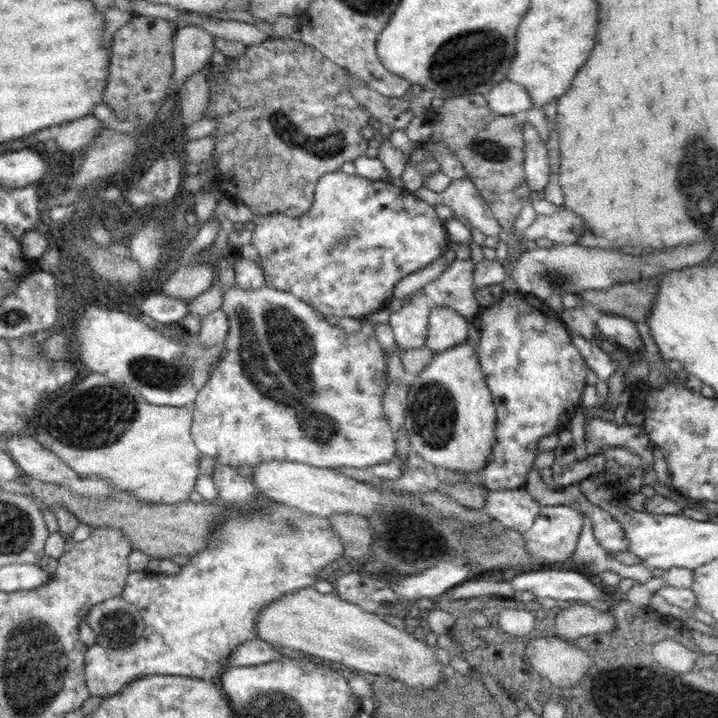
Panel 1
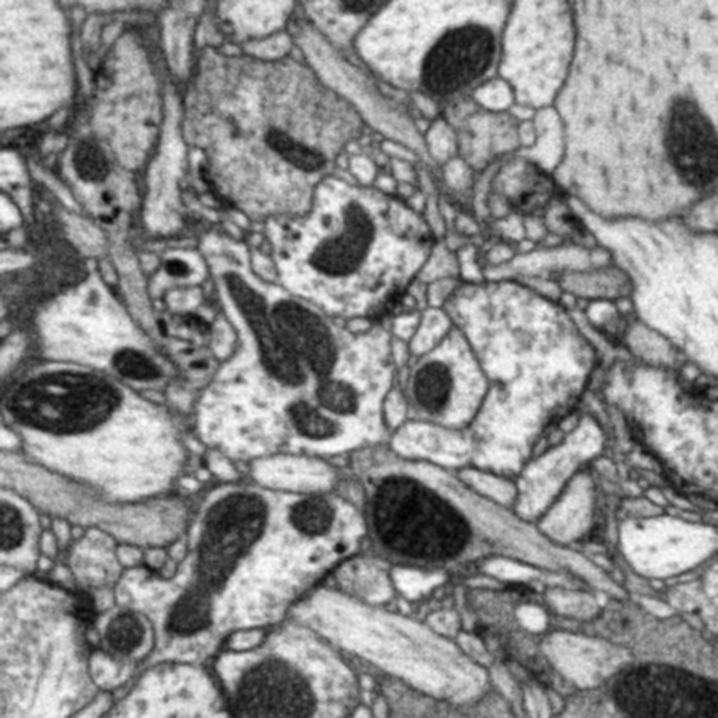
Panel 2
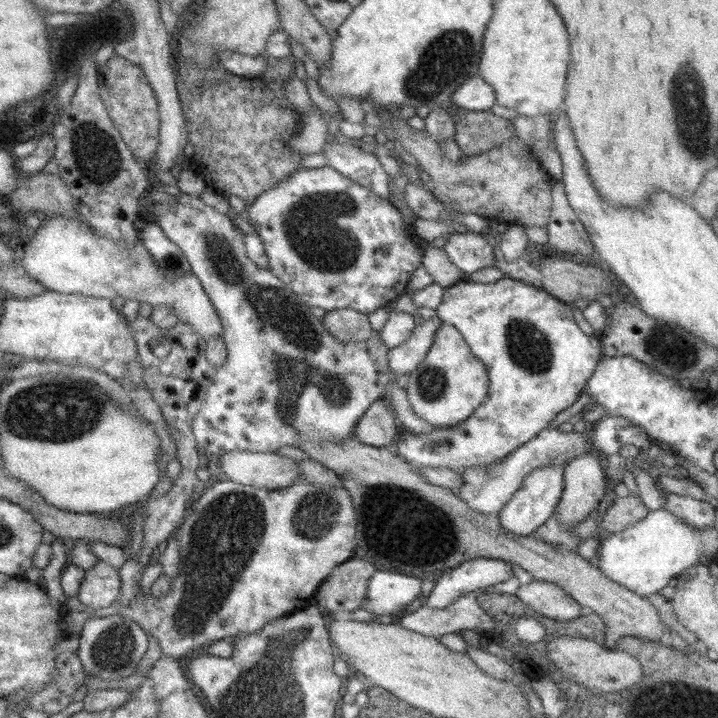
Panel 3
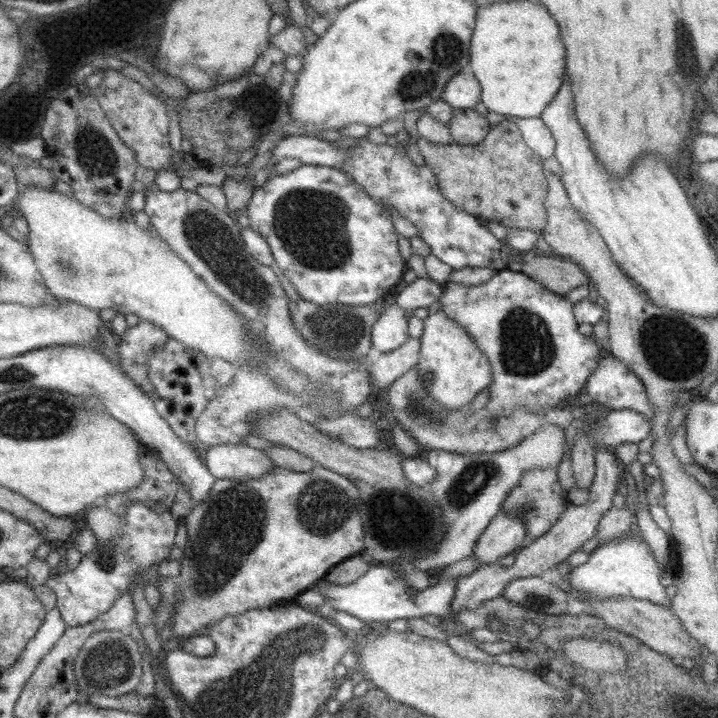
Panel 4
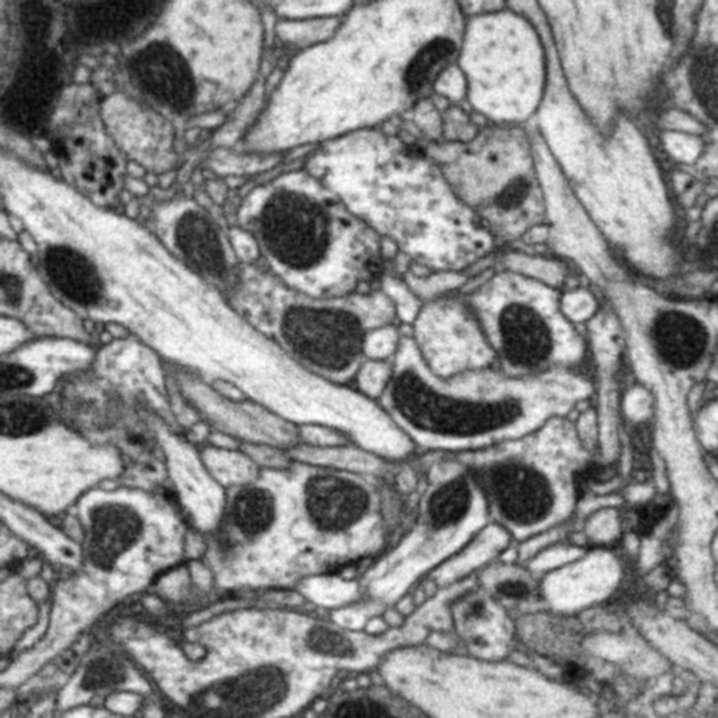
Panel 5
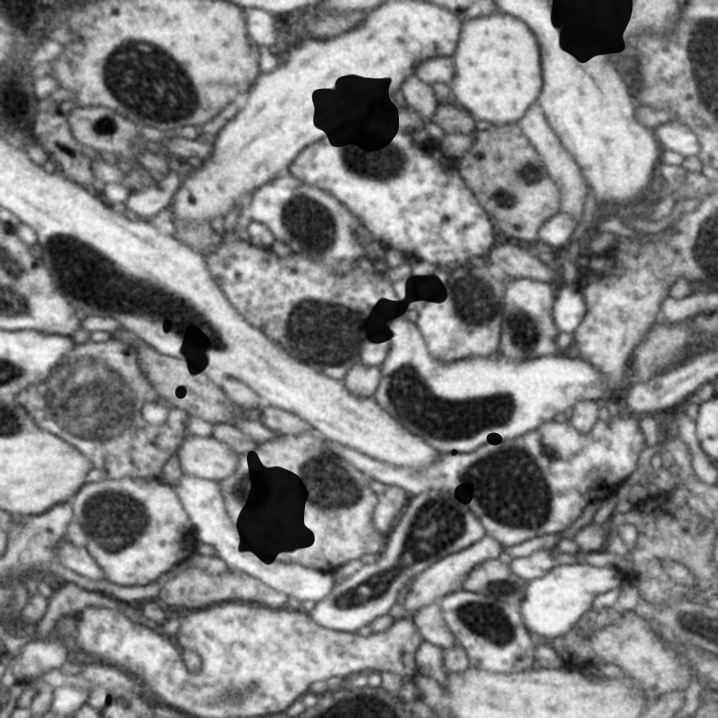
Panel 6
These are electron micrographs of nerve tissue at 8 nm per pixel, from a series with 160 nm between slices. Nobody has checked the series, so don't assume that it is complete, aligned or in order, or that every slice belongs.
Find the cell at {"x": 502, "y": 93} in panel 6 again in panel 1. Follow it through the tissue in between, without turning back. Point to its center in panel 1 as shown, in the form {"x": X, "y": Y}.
{"x": 554, "y": 39}

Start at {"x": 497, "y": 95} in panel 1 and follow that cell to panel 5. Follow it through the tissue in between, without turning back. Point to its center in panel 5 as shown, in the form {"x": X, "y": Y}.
{"x": 450, "y": 82}

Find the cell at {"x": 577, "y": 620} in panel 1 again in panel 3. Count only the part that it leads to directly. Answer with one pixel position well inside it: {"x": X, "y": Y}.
{"x": 548, "y": 600}

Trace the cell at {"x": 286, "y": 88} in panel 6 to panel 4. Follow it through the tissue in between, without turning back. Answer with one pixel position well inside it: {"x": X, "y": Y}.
{"x": 392, "y": 51}

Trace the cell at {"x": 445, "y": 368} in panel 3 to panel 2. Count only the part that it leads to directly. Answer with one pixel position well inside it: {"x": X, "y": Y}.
{"x": 444, "y": 387}

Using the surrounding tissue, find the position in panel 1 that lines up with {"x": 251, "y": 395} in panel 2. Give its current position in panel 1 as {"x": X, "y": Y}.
{"x": 232, "y": 393}

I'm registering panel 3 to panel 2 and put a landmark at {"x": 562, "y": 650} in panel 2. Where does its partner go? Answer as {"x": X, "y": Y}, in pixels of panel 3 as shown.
{"x": 557, "y": 657}

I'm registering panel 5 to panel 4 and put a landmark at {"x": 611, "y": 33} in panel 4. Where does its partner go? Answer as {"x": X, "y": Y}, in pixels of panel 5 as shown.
{"x": 603, "y": 37}

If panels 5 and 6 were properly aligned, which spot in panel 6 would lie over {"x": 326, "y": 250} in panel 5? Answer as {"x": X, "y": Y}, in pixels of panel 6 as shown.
{"x": 341, "y": 248}

